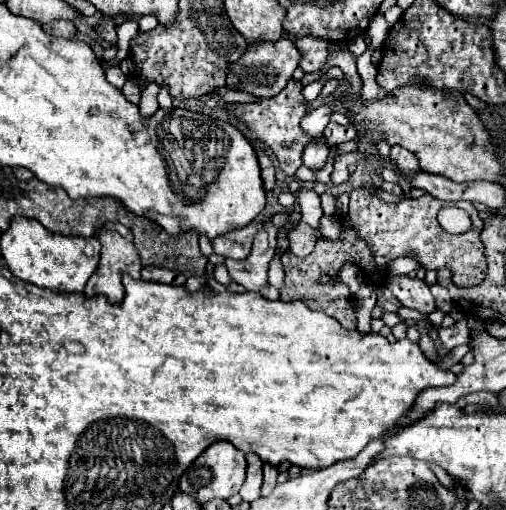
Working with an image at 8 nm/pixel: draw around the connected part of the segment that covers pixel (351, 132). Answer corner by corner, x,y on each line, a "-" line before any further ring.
330,122
325,128
323,135
327,139
327,147
330,150
333,146
355,139
358,137
359,132
353,125
343,126

